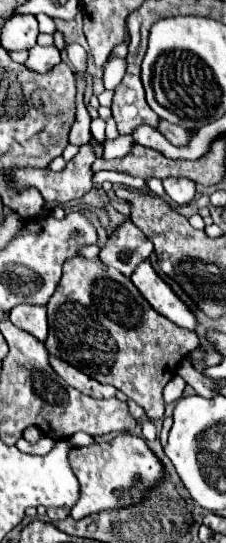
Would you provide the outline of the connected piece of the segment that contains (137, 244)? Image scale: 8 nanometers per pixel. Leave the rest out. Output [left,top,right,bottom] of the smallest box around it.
[99,222,153,278]

